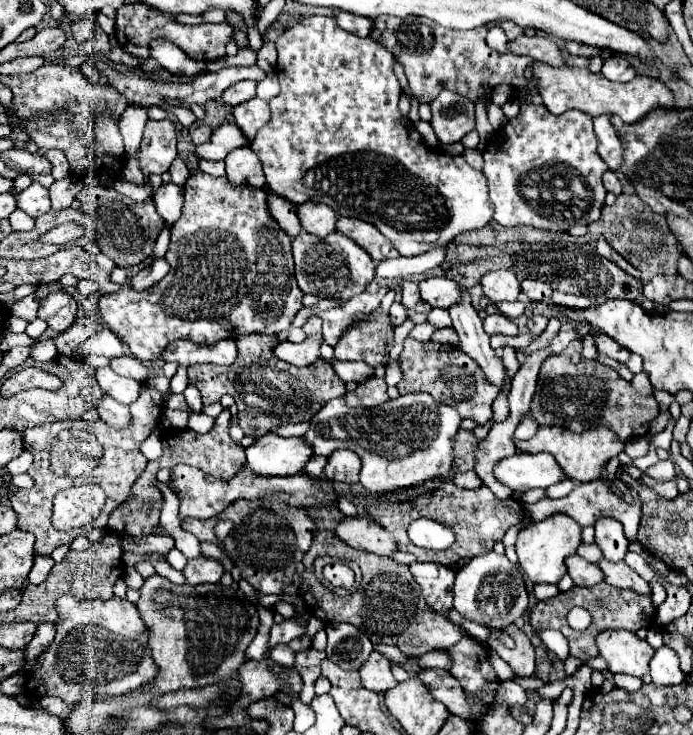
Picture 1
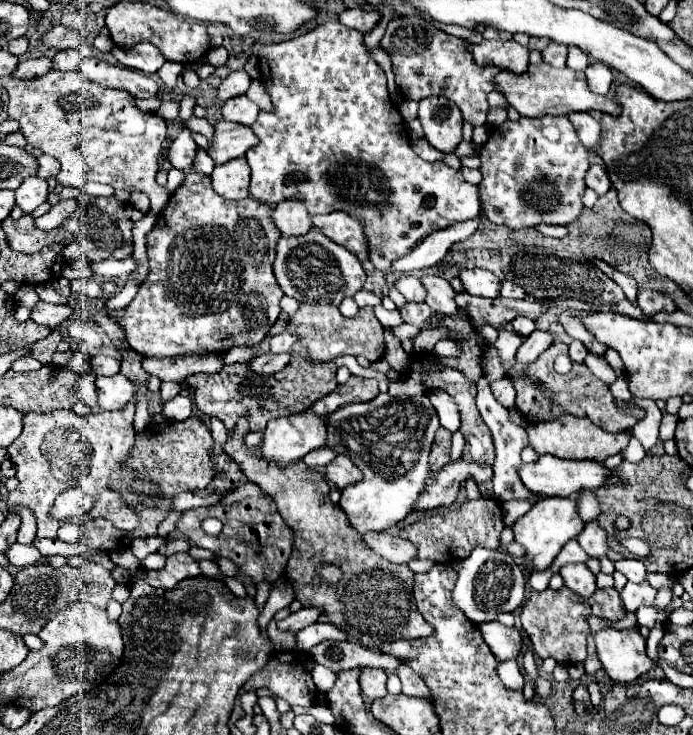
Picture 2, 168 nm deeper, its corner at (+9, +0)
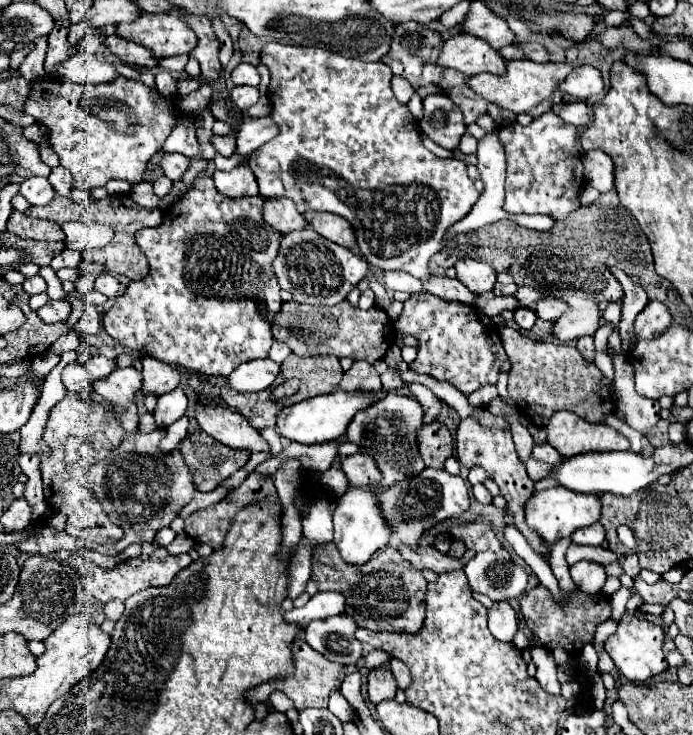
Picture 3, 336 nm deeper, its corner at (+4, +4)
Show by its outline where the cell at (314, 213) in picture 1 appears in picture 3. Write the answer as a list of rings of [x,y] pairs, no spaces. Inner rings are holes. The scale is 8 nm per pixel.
[[[285,197],[267,199],[263,207],[263,219],[265,223],[269,223],[273,229],[277,229],[283,235],[307,227],[305,217],[297,211],[295,203]]]

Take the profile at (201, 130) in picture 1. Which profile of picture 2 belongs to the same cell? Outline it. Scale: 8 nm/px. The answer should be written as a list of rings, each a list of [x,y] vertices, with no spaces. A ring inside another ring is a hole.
[[[184,129],[178,135],[178,139],[170,145],[170,149],[168,149],[168,161],[172,163],[174,169],[190,171],[194,155],[196,155],[196,143],[192,139],[192,131]]]

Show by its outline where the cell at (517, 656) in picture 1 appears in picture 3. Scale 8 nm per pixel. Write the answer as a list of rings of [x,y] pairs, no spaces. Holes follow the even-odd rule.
[[[499,601],[495,603],[493,609],[489,609],[489,631],[493,637],[497,637],[497,641],[513,643],[519,625],[517,625],[517,615],[507,601]]]

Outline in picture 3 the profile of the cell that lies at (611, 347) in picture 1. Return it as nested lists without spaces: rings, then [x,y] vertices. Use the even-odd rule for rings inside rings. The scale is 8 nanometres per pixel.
[[[547,297],[535,303],[535,313],[545,321],[557,321],[565,311],[569,311],[569,305],[553,297]]]

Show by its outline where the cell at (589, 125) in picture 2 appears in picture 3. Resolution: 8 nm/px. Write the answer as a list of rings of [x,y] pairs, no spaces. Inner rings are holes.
[[[563,103],[563,105],[553,105],[553,111],[557,115],[561,115],[563,121],[567,123],[573,123],[577,127],[587,127],[589,121],[591,121],[591,115],[589,115],[589,107],[585,103]]]

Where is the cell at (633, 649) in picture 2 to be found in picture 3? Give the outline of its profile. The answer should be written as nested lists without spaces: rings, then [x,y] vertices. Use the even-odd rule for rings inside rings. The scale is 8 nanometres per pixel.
[[[623,615],[621,623],[619,623],[619,629],[605,641],[605,651],[613,659],[615,667],[629,681],[641,683],[641,681],[647,681],[649,677],[667,669],[667,661],[665,661],[665,655],[661,651],[661,645],[663,645],[661,627],[657,627],[657,625],[653,625],[645,619],[637,619],[633,615]]]

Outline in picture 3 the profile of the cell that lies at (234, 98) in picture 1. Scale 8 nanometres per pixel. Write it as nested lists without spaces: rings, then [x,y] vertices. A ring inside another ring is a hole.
[[[239,63],[239,65],[231,71],[231,81],[233,81],[233,85],[251,85],[251,87],[259,87],[259,73],[257,73],[255,65]]]

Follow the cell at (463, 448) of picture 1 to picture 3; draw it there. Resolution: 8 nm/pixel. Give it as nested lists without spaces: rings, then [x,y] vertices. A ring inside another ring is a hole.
[[[431,423],[419,431],[419,451],[427,467],[443,467],[445,459],[453,455],[453,437],[445,423]]]

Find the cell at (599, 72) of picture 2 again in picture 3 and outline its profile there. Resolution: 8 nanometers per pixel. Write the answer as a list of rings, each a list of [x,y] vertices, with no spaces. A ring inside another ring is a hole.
[[[581,65],[577,67],[559,87],[561,91],[579,97],[579,99],[589,99],[589,97],[599,97],[603,95],[603,77],[599,67],[593,65]]]

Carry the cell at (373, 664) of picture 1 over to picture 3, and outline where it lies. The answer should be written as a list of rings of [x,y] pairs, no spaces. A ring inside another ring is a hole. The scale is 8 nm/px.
[[[379,667],[379,669],[373,669],[369,673],[367,693],[375,705],[385,701],[385,699],[395,699],[395,691],[397,691],[397,683],[395,683],[389,667]]]

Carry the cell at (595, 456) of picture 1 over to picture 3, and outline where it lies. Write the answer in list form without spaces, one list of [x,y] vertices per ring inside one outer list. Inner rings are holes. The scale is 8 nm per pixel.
[[[557,411],[545,427],[547,443],[563,457],[589,451],[627,451],[629,441],[609,425],[587,423],[571,411]]]

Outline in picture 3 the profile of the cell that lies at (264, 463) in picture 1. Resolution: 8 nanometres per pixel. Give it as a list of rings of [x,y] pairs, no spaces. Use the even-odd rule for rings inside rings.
[[[333,391],[329,395],[319,395],[307,401],[301,401],[297,405],[281,409],[277,415],[277,431],[281,437],[303,443],[303,445],[319,445],[319,443],[329,443],[339,439],[353,415],[365,407],[369,407],[379,395],[365,395],[365,393],[345,393],[345,391]]]

